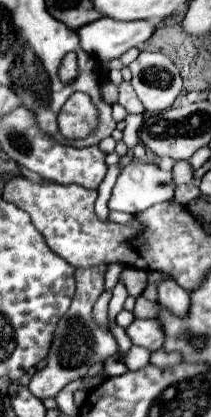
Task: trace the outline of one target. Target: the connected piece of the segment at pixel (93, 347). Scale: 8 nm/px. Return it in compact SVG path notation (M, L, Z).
M93 266L87 270L77 270L77 292L75 292L69 312L61 318L61 322L55 330L55 338L53 338L53 344L51 344L51 350L47 356L47 366L37 370L37 374L33 374L33 378L29 382L29 390L37 398L41 398L41 400L55 398L69 382L83 378L95 362L107 360L109 356L117 354L117 342L115 342L113 334L109 330L101 330L93 322L93 316L91 316L93 304L105 290L105 286L103 286L105 270L107 270L107 266Z

